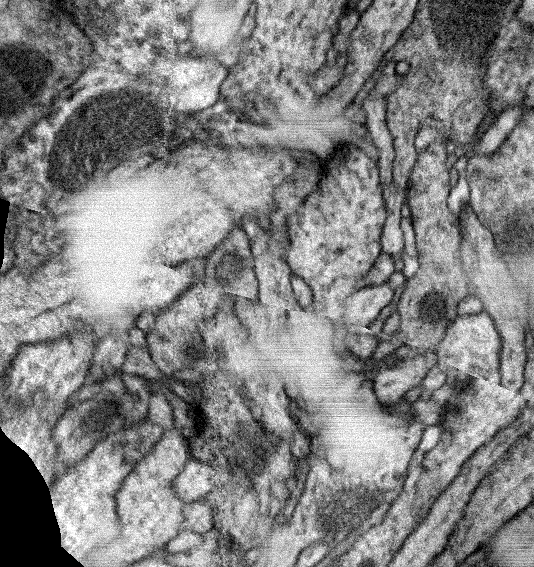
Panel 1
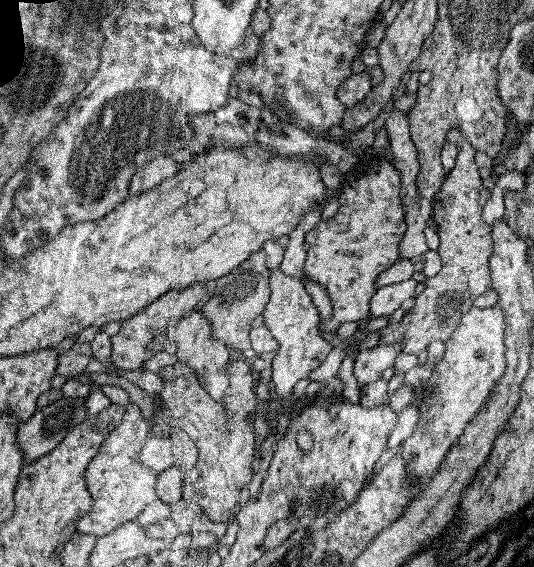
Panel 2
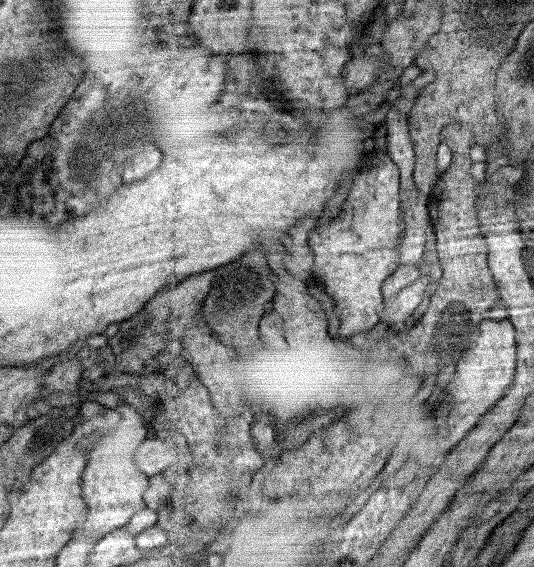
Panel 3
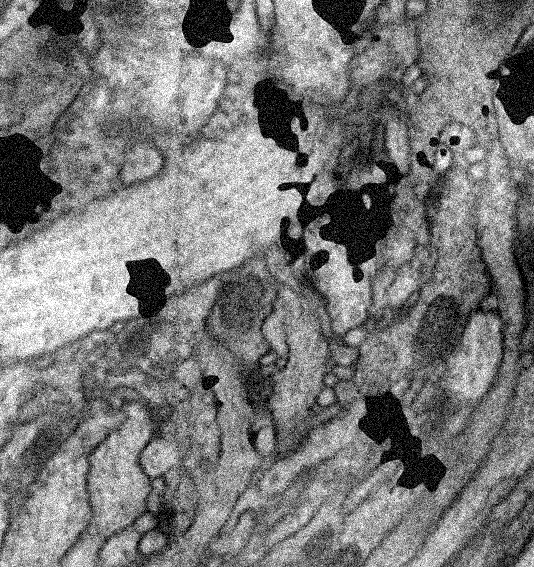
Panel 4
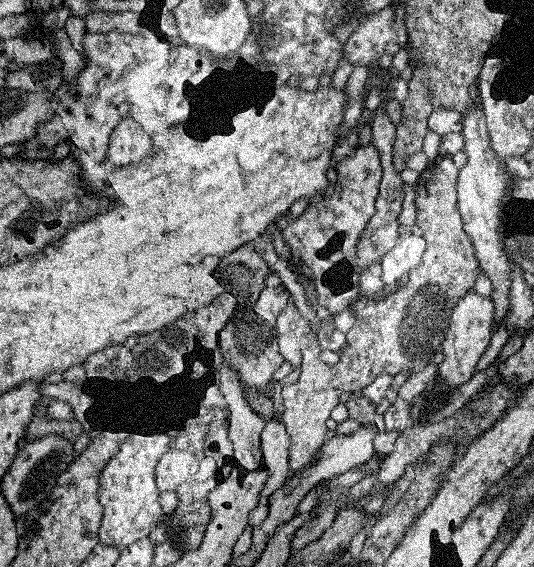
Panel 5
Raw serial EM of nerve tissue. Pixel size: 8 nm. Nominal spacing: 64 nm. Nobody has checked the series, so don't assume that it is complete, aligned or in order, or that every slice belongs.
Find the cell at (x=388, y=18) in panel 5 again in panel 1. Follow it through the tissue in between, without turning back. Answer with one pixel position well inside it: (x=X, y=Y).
(x=325, y=78)

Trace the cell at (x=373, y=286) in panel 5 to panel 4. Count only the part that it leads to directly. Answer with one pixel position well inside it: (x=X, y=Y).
(x=380, y=292)

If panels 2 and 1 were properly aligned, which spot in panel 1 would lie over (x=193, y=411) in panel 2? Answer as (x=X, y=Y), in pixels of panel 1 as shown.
(x=234, y=432)

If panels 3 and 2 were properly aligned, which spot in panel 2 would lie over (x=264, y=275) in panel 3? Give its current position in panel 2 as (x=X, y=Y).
(x=264, y=279)

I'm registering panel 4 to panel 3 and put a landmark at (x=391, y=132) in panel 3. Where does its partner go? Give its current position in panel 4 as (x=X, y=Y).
(x=390, y=129)

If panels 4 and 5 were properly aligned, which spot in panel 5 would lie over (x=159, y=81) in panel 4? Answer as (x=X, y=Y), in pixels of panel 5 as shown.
(x=146, y=66)

